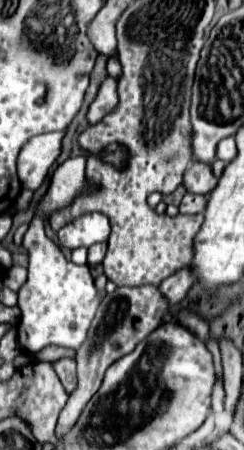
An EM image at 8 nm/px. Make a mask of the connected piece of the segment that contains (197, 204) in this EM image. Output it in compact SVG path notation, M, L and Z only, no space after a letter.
M186 193L180 203L180 213L186 215L202 213L204 209L206 209L206 195L198 195L198 193Z

